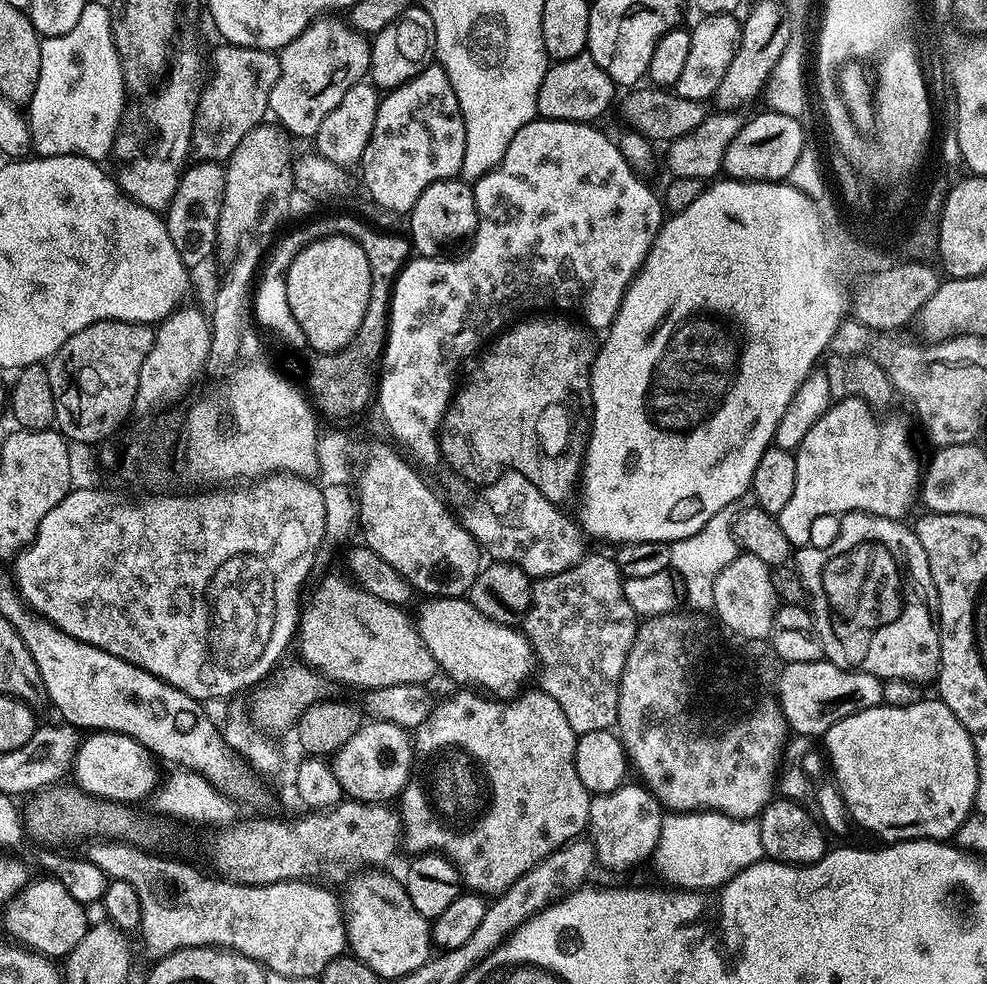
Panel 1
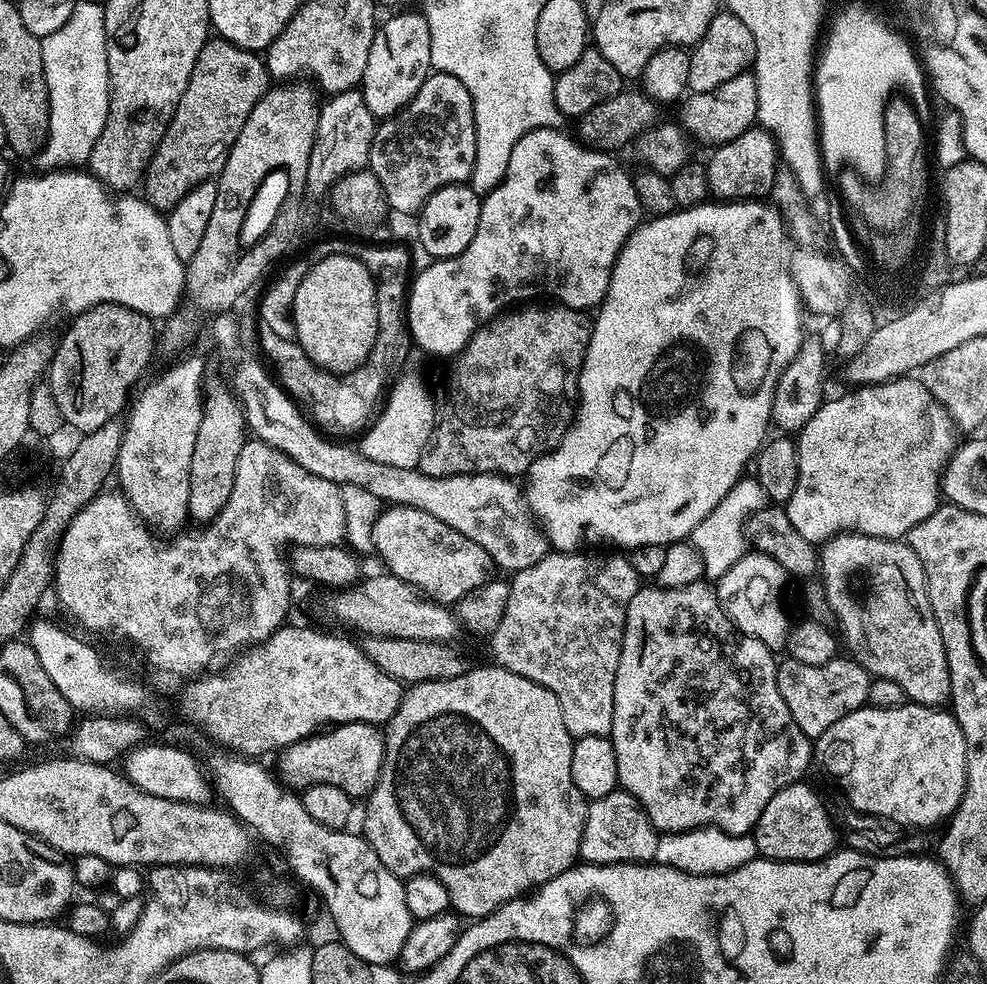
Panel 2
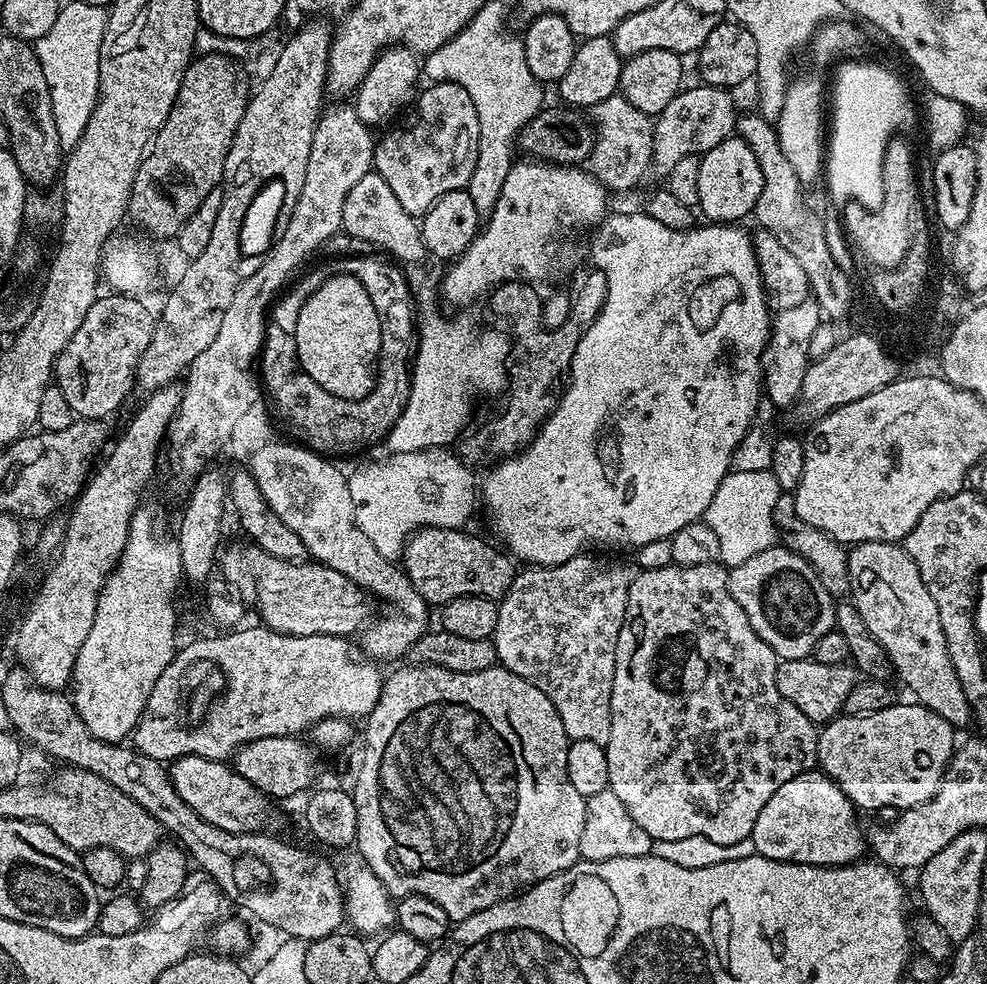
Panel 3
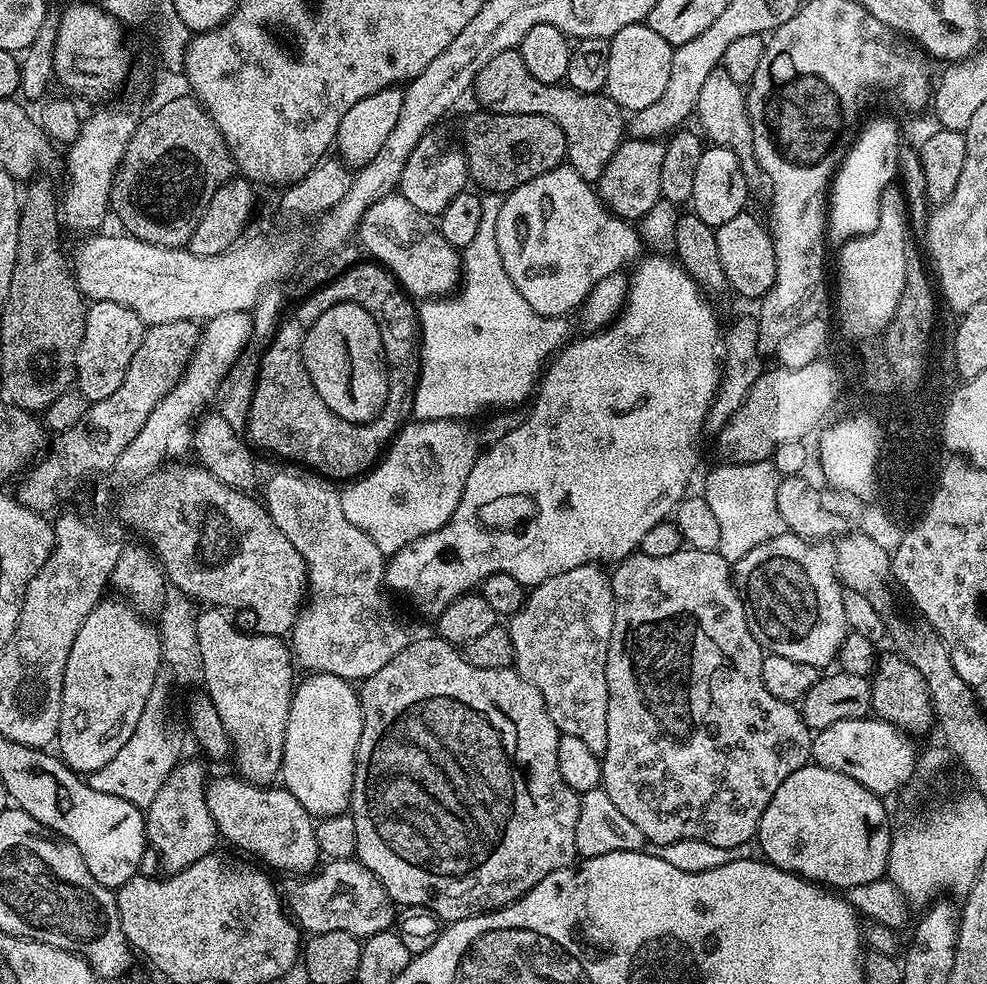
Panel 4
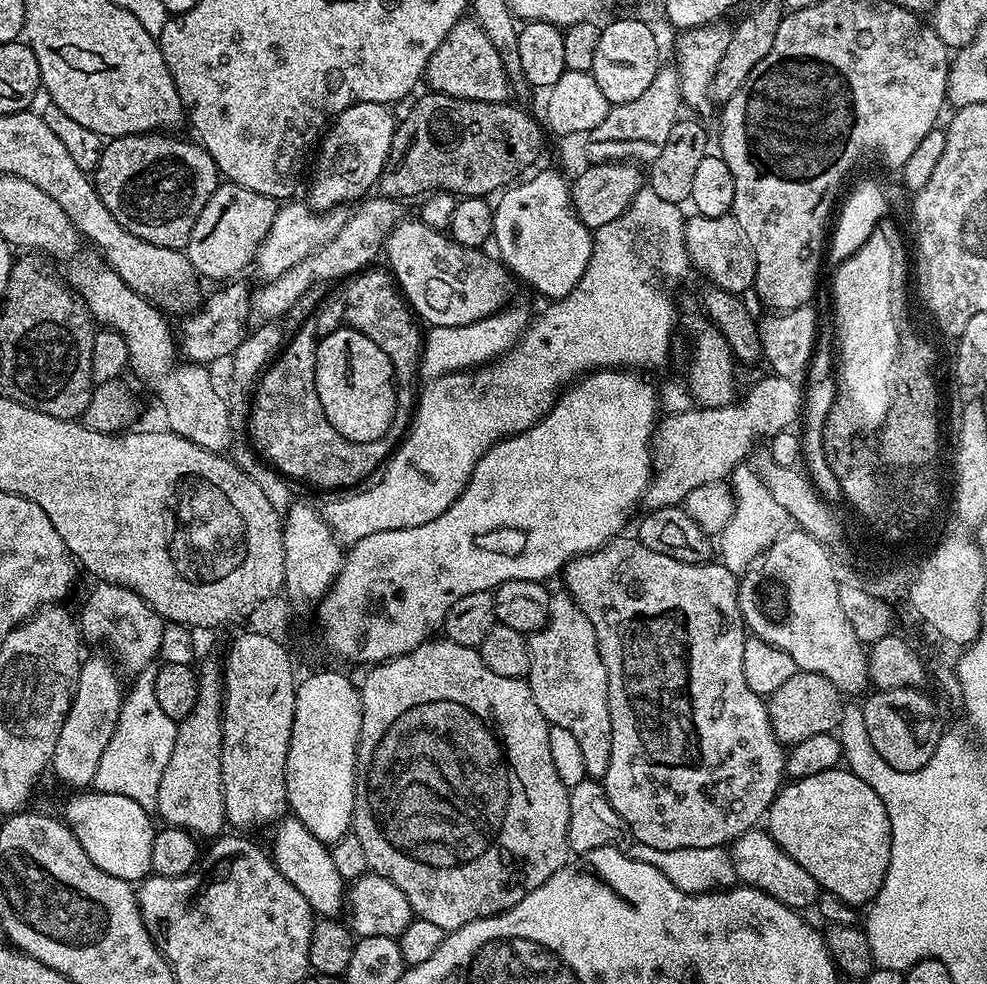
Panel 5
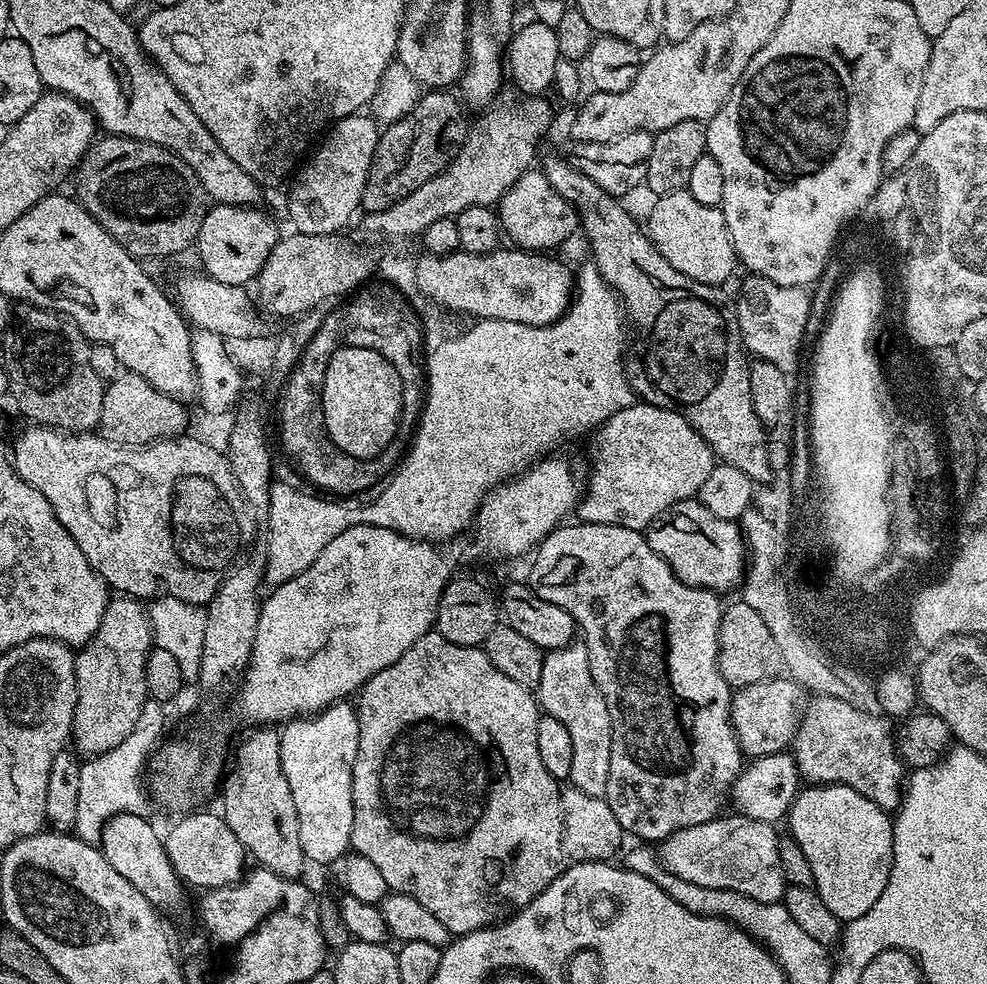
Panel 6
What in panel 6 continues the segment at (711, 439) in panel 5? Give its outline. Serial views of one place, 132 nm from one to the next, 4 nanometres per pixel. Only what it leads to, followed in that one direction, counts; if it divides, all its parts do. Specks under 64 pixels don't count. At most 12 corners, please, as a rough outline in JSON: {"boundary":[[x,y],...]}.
{"boundary":[[637,402],[592,438],[583,523],[646,530],[710,478],[712,447]]}

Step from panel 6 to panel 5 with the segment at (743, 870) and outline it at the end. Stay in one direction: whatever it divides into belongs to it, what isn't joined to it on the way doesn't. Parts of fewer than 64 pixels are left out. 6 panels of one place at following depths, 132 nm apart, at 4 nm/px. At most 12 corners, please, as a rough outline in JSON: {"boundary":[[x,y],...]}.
{"boundary":[[766,830],[730,845],[736,875],[787,908],[822,891]]}

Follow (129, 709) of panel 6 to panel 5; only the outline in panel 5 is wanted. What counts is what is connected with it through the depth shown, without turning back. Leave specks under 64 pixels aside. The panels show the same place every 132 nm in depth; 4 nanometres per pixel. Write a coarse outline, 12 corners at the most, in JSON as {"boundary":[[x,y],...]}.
{"boundary":[[96,582],[78,612],[125,673],[160,655],[164,617],[137,592]]}

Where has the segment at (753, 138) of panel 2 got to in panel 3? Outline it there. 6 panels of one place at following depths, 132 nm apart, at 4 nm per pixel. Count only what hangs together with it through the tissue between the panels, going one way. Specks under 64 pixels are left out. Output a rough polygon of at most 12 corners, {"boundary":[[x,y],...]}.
{"boundary":[[738,134],[700,157],[698,212],[713,224],[755,213],[764,189]]}

